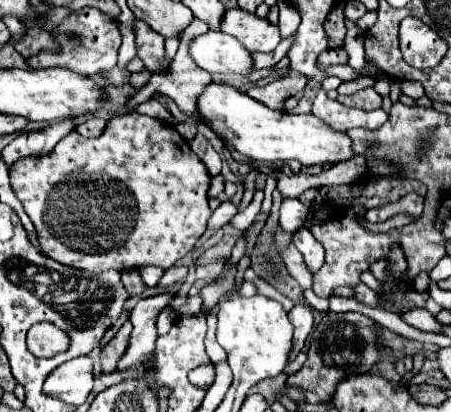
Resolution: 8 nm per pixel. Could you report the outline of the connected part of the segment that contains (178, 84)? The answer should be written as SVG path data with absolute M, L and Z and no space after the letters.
M194 18L191 24L184 30L180 39L180 49L178 49L176 57L172 59L172 63L168 65L168 69L162 71L162 73L154 73L154 75L150 77L150 81L126 102L128 108L135 108L140 103L151 98L154 93L164 93L164 95L172 97L182 111L194 111L194 99L198 99L198 93L202 91L202 87L206 87L206 83L212 81L212 77L210 77L206 71L202 71L200 67L196 67L196 63L190 61L190 57L188 57L188 43L190 43L194 37L206 33L208 29L209 27L205 22Z

